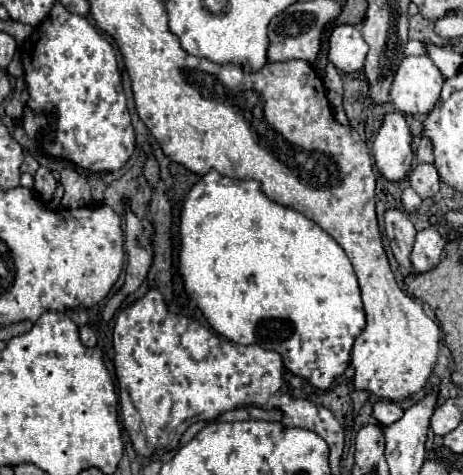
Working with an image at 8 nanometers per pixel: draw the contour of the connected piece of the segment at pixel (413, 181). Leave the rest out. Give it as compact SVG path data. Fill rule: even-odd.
M416 164L410 174L408 174L410 186L422 196L422 198L430 198L438 192L438 172L434 168L434 164Z

